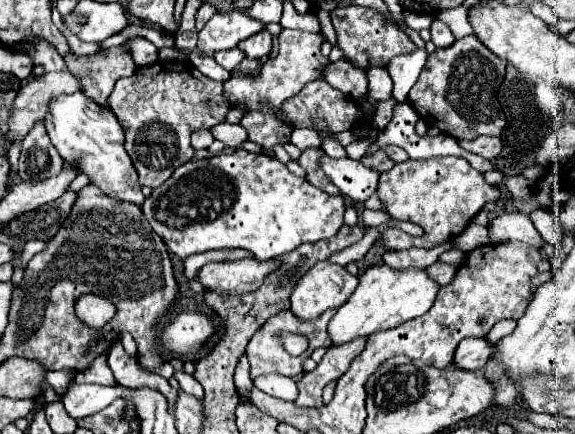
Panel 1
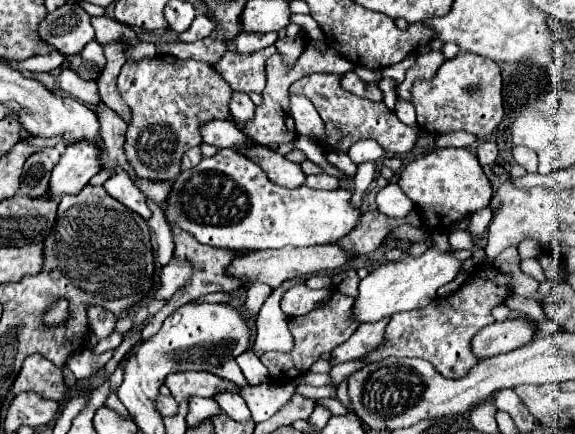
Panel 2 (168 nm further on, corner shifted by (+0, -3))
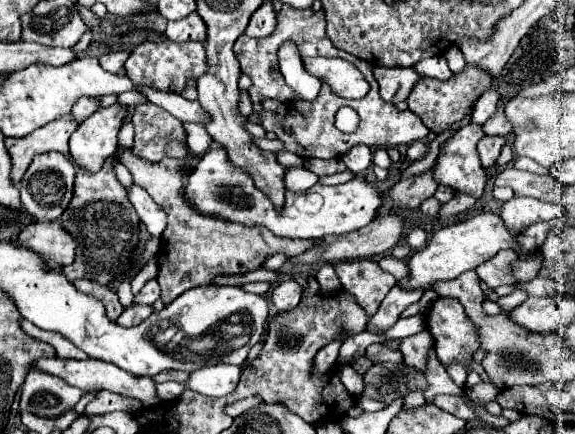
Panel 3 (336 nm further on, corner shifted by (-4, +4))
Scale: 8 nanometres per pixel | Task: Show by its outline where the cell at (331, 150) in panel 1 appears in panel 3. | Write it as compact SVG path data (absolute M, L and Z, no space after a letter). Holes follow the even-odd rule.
M286 41L286 43L280 45L280 49L278 49L278 67L280 67L280 73L286 81L286 85L292 87L294 93L302 101L310 101L310 103L316 101L322 83L320 83L320 79L316 79L314 75L310 75L304 69L298 45L294 41Z

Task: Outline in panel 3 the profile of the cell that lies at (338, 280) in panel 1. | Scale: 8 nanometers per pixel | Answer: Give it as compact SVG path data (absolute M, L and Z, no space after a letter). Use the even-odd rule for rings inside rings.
M284 281L272 291L272 301L278 311L290 311L300 303L302 287L296 281Z

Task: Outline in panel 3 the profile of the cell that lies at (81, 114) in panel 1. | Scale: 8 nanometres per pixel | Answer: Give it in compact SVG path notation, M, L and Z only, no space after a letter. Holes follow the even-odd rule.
M130 185L128 189L128 199L134 205L136 213L140 215L140 221L146 225L146 229L154 235L160 237L164 227L166 227L166 213L164 209L152 201L152 197L138 185Z

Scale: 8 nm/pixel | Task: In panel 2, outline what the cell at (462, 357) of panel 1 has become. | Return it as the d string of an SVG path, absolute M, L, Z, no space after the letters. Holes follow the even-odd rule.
M508 318L482 328L474 336L472 350L478 358L490 358L502 352L510 352L528 344L536 336L536 322L526 318Z

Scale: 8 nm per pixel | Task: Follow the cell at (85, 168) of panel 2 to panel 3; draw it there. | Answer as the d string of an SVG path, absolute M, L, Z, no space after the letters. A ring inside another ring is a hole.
M118 103L100 107L70 137L70 161L88 173L96 173L114 155L118 147L118 131L126 117L126 109Z

